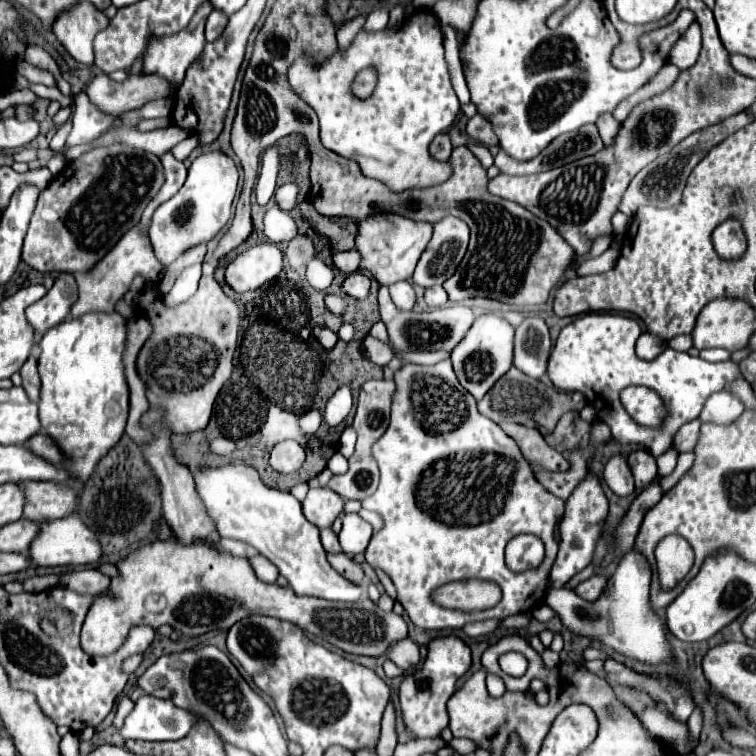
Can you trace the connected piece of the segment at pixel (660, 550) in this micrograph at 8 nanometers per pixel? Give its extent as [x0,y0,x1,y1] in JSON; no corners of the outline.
[655,536,693,588]

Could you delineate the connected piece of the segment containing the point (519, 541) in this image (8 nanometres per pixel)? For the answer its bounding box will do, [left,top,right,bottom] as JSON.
[505,534,545,572]

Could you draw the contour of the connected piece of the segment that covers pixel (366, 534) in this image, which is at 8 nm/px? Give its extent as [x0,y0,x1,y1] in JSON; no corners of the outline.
[339,514,371,554]

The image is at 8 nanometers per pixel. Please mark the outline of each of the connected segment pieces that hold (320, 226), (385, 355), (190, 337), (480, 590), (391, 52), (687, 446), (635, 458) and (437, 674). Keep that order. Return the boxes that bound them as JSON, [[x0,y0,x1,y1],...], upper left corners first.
[[299,200,357,252],[363,336,393,366],[137,278,241,434],[435,580,501,610],[287,10,461,192],[673,420,701,452],[627,450,657,488],[399,636,471,738]]

